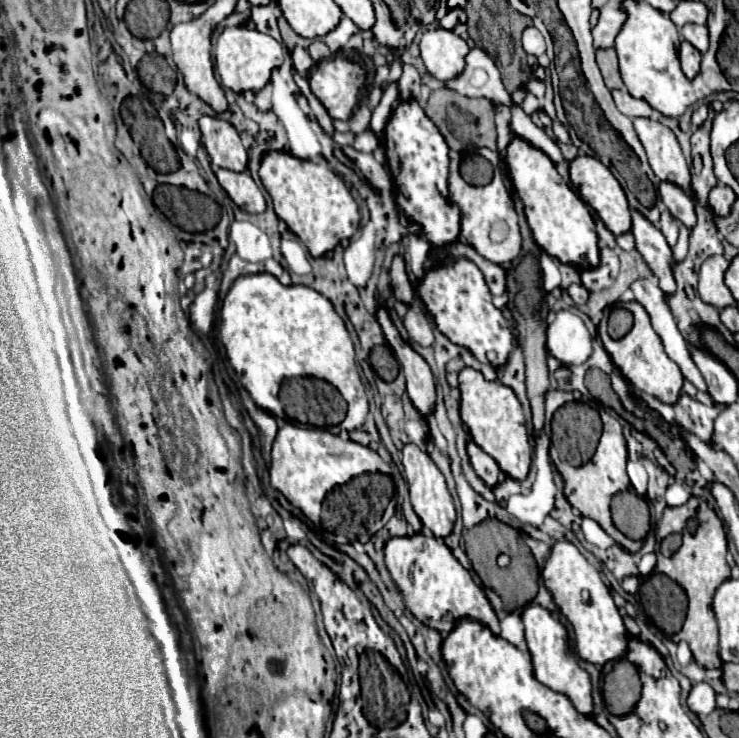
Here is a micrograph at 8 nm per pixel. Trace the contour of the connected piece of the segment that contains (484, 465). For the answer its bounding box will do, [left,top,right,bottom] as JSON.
[467,441,499,487]

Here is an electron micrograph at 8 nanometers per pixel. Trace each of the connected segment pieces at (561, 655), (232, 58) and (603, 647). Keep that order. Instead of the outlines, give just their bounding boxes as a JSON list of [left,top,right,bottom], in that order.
[[521,605,593,717],[215,25,285,93],[543,541,627,665]]

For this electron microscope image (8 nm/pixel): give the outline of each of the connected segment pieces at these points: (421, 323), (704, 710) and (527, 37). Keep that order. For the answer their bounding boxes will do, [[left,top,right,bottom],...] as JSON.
[[403,307,435,347],[687,683,717,715],[523,27,545,57]]

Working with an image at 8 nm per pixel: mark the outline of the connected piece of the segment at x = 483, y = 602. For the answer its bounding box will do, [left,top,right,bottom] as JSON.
[385,533,499,635]

